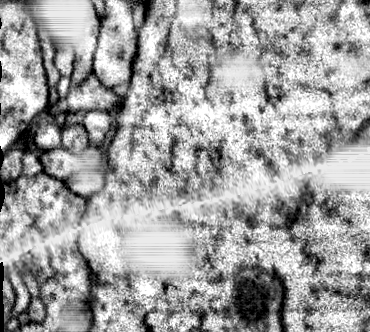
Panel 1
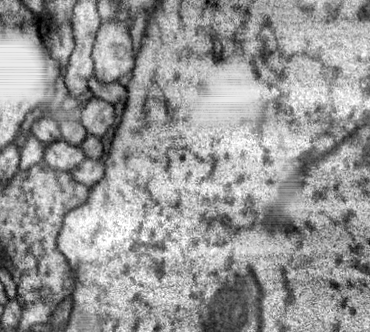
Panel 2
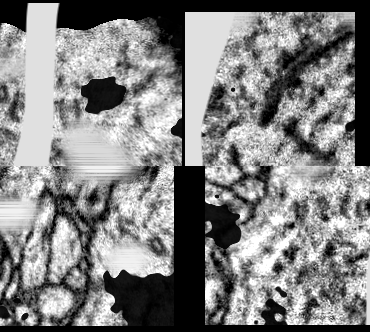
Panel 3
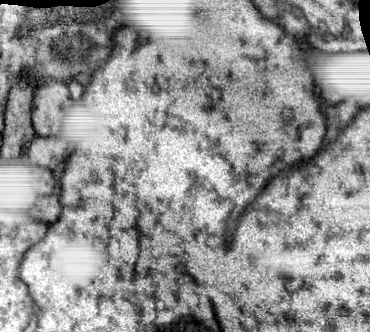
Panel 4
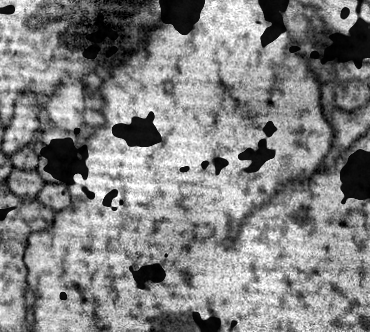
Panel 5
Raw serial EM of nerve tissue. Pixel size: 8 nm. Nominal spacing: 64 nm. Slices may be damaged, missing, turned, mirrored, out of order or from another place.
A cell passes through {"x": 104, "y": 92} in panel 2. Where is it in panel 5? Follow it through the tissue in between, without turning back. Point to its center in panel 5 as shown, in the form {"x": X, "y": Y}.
{"x": 95, "y": 119}

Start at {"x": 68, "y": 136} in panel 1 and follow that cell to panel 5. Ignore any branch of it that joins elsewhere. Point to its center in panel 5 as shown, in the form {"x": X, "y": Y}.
{"x": 25, "y": 160}

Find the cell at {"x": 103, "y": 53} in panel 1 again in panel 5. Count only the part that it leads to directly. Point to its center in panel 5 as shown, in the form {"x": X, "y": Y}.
{"x": 66, "y": 109}

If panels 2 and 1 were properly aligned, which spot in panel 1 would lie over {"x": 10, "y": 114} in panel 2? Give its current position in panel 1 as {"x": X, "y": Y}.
{"x": 10, "y": 125}

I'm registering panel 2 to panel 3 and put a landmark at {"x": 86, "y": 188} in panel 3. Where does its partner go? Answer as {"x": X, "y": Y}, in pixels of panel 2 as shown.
{"x": 134, "y": 3}

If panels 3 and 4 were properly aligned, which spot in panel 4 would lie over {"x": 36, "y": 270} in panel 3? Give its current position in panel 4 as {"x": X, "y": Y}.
{"x": 21, "y": 124}

